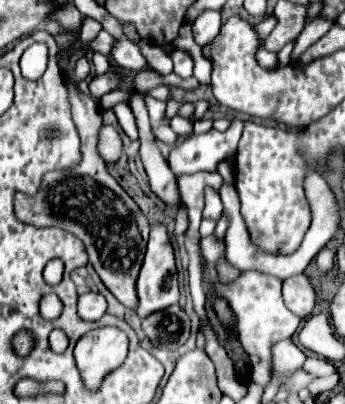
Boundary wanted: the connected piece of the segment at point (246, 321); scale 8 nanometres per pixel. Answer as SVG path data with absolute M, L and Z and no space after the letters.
M205 257L205 259L207 259L207 273L205 275L229 299L229 303L231 303L235 315L237 315L238 338L240 338L242 347L249 354L258 354L261 367L269 373L269 363L272 365L271 345L281 341L281 339L289 339L301 323L301 319L297 315L289 313L289 309L285 309L285 305L283 305L281 281L271 277L271 275L257 273L257 271L245 271L229 289L223 289L215 281L215 273L213 273L215 257Z

